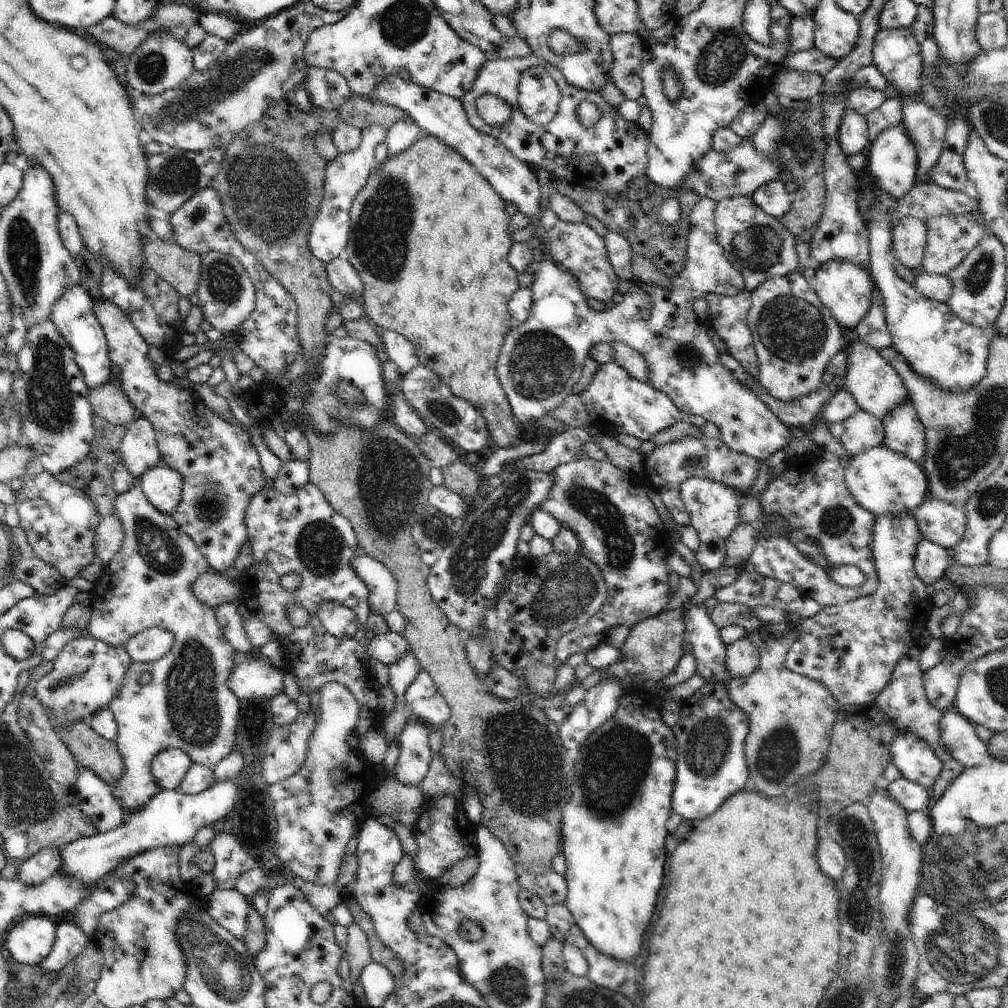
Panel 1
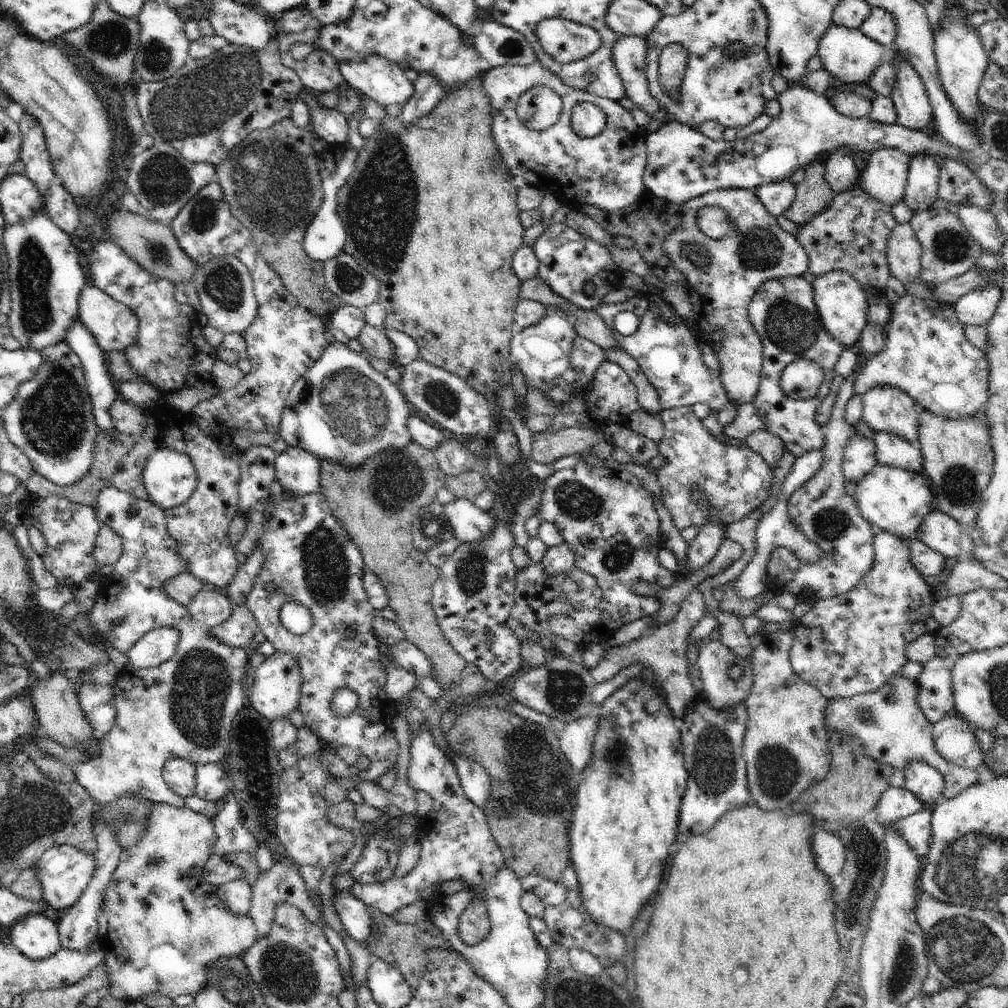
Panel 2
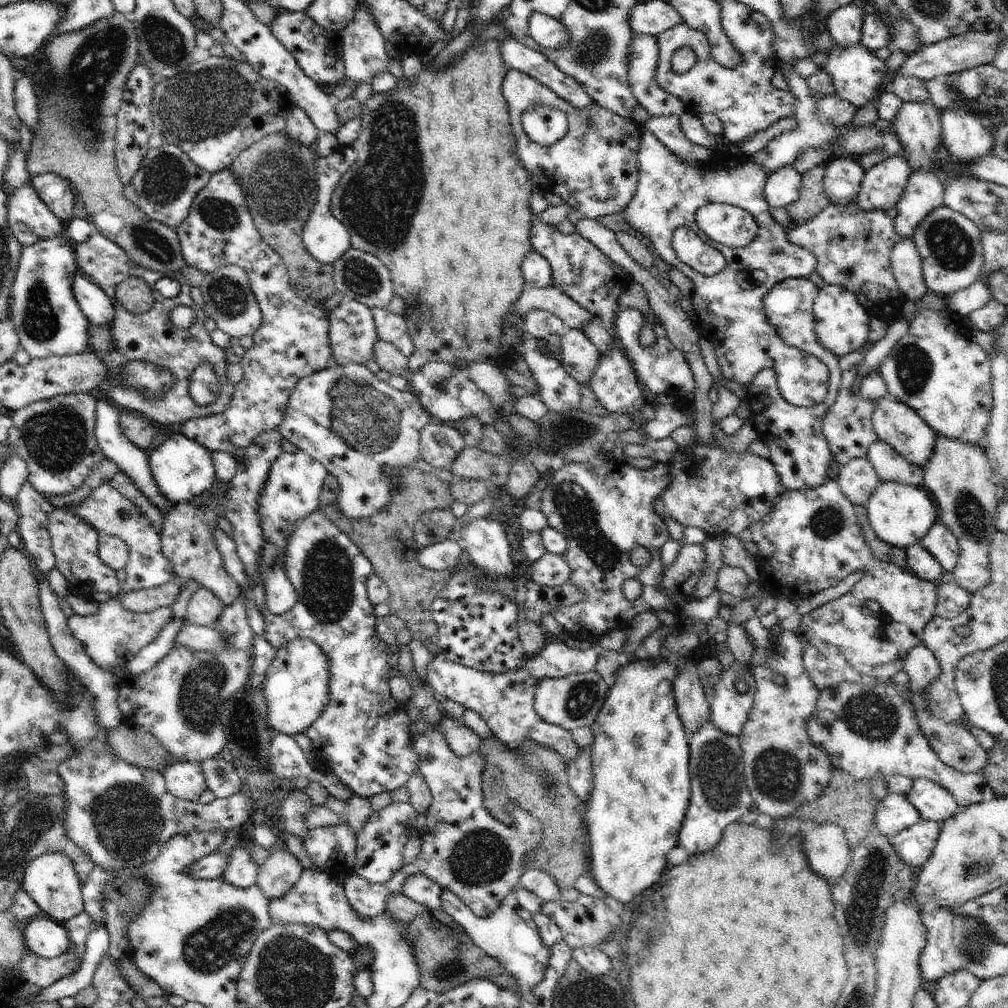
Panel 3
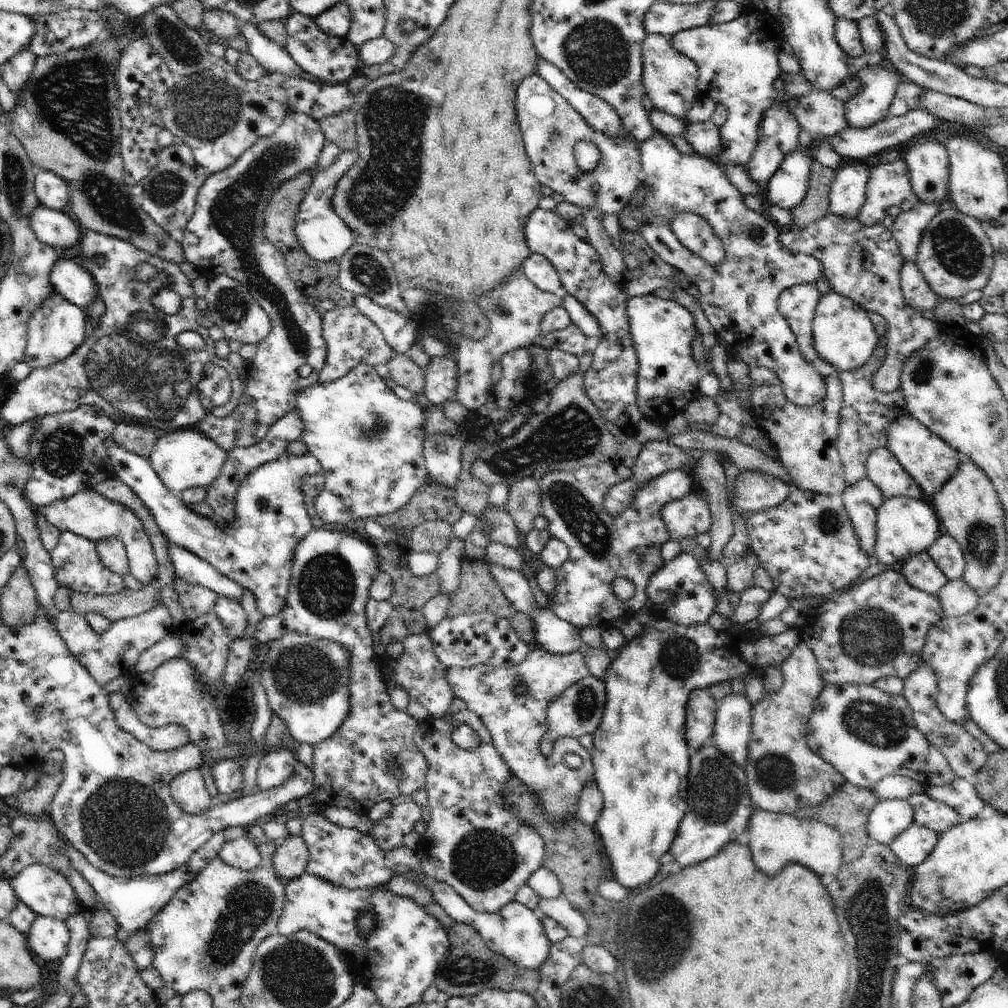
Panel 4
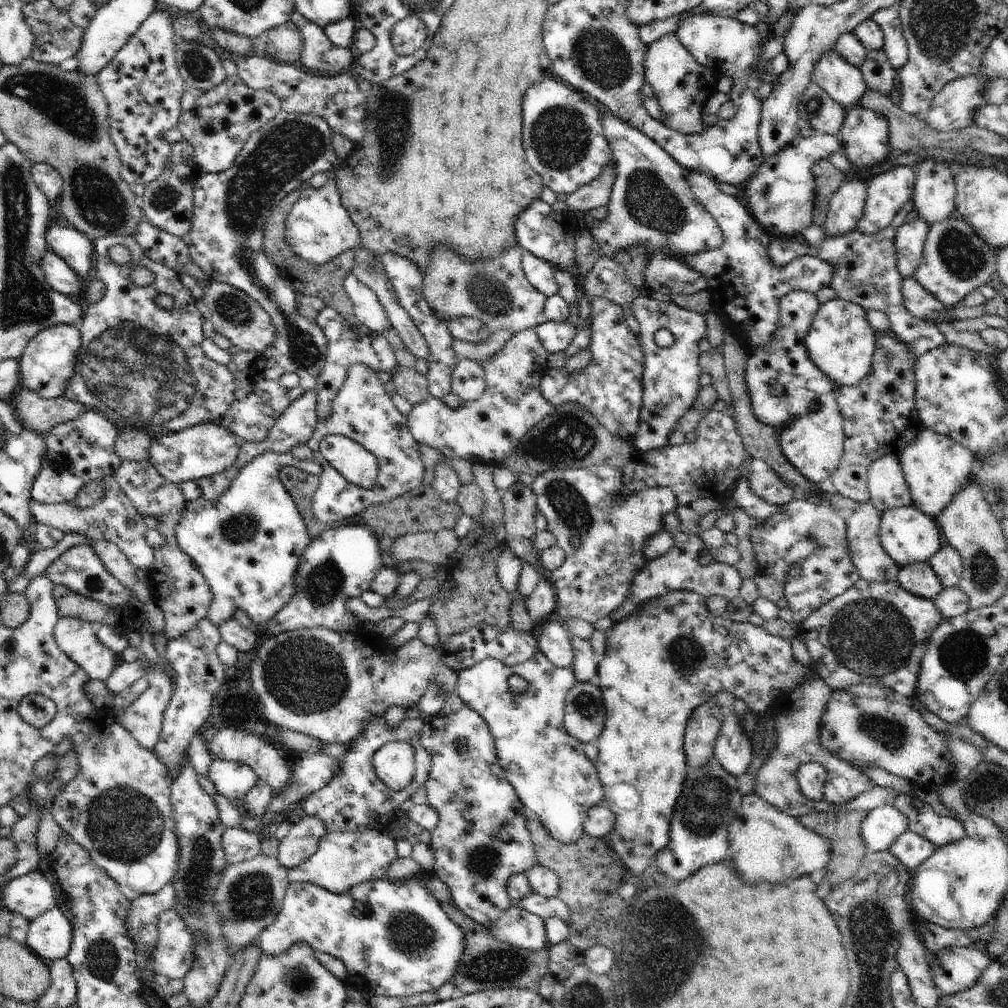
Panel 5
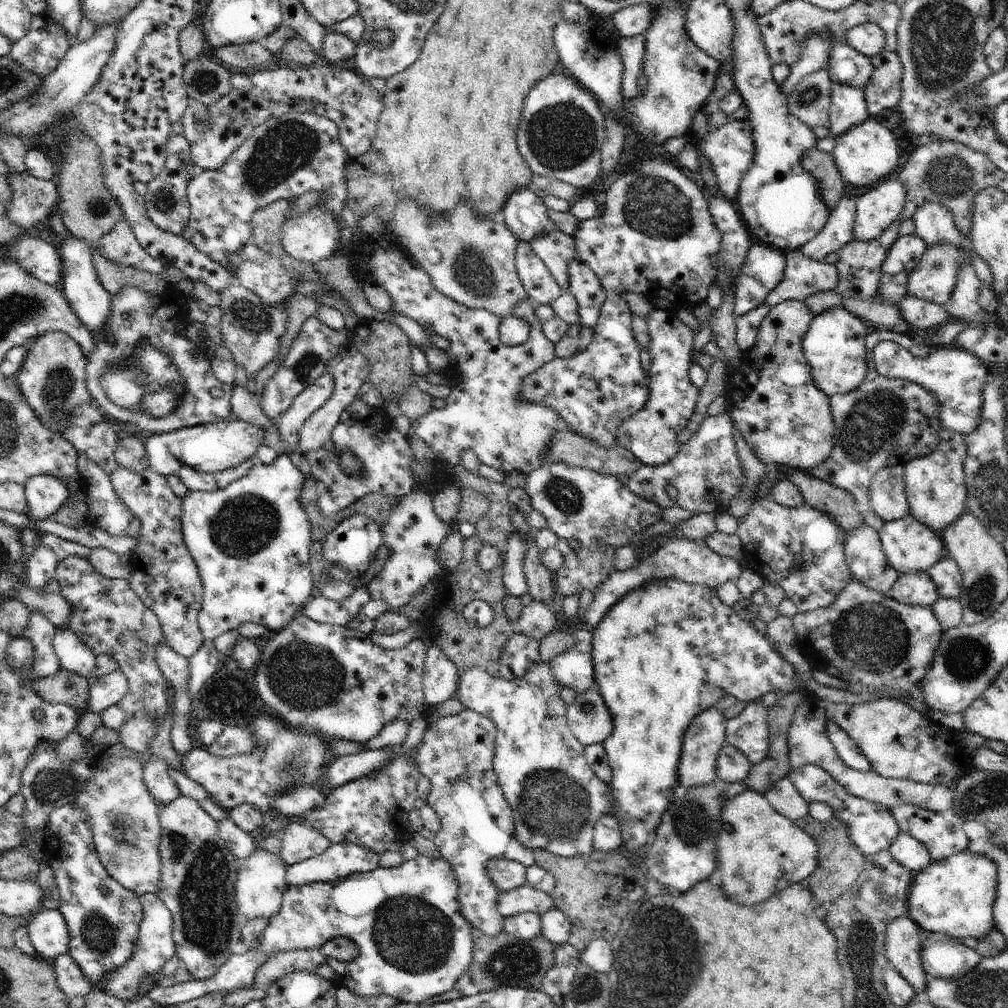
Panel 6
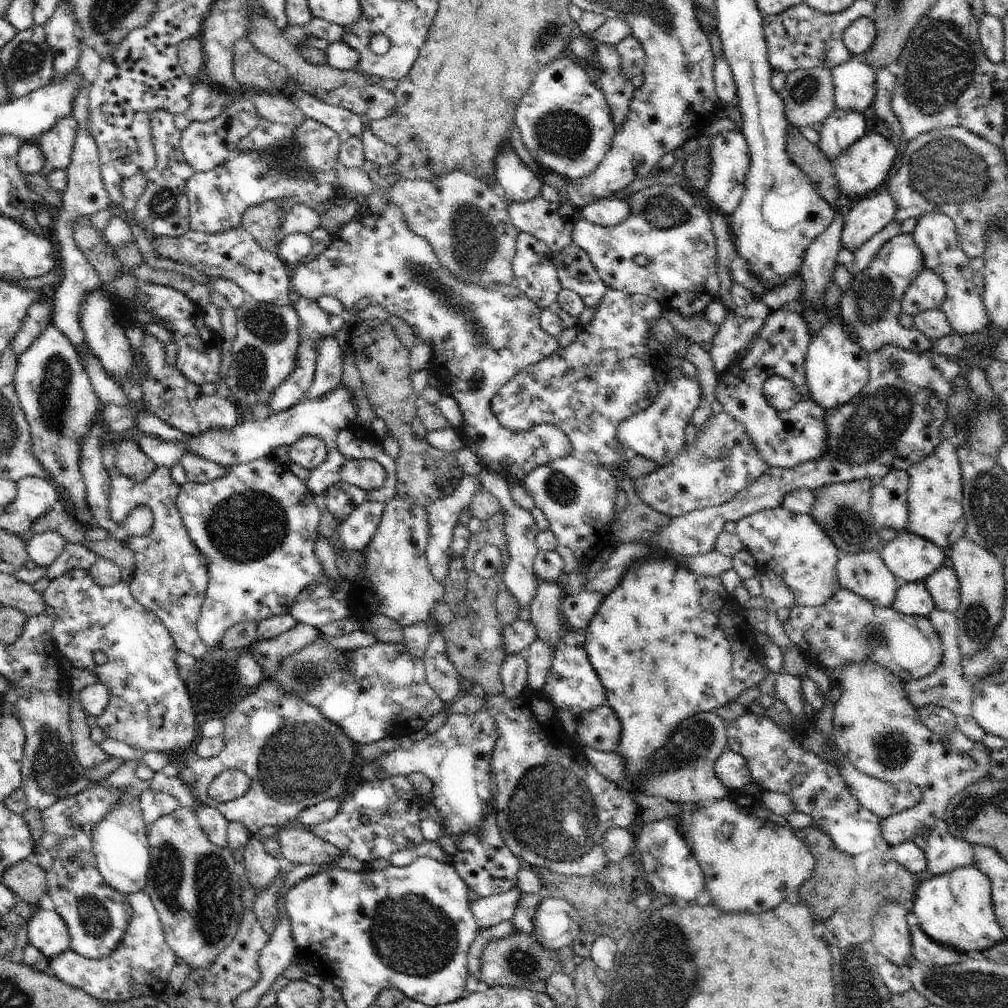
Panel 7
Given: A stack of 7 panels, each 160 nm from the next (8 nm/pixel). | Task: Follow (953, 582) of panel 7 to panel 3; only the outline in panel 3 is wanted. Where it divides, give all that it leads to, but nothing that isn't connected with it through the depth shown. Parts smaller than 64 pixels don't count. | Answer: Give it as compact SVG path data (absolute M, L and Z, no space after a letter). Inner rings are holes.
M934 523L919 543L934 556L944 572L956 566L961 548L957 536L946 525Z

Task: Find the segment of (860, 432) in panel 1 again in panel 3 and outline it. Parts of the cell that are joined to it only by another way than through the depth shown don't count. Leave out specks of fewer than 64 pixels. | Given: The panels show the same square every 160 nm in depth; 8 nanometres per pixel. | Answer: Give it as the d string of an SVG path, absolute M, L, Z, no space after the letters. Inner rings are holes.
M866 456L852 459L841 467L837 481L842 494L849 498L853 505L865 508L880 482L874 467Z

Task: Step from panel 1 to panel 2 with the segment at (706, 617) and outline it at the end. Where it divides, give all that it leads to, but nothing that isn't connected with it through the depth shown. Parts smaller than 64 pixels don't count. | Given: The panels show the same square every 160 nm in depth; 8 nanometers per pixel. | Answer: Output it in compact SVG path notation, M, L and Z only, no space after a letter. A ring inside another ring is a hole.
M705 638L700 644L701 650L697 664L701 670L701 678L705 690L704 698L707 699L707 703L717 711L724 711L739 704L745 704L745 700L750 696L753 683L753 662L747 662L730 647L722 644L720 640L711 641L709 638ZM734 664L744 667L744 676L738 682L734 682L728 677L728 668L734 666Z

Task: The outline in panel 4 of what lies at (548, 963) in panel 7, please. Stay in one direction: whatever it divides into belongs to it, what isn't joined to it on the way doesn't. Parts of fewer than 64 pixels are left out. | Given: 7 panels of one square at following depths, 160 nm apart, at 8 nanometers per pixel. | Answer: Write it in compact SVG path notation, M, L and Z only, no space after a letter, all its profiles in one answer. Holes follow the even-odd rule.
M436 901L426 905L425 910L433 917L436 917L439 923L442 923L442 926L449 934L451 942L451 952L447 954L443 965L439 967L437 978L433 982L433 985L440 990L446 992L450 997L467 997L486 989L522 991L531 995L538 990L541 981L540 968L523 969L515 965L509 958L504 957L503 954L490 950L475 928L450 918ZM470 968L472 968L472 976L468 974Z

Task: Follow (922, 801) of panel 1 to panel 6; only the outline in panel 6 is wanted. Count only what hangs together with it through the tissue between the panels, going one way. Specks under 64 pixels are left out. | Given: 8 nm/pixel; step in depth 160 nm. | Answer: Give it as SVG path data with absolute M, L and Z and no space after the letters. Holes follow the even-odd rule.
M808 763L800 768L792 769L788 776L808 804L824 802L832 808L834 817L846 823L849 839L852 844L859 848L863 857L888 850L900 834L898 823L888 809L885 809L881 804L851 795L838 781L834 780L828 771L820 768L820 766Z

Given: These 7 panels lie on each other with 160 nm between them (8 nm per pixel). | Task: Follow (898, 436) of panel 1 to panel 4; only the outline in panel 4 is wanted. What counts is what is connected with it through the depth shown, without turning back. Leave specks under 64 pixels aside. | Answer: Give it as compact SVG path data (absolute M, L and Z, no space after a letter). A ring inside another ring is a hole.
M887 446L873 450L867 458L865 466L867 477L880 489L883 500L892 497L908 497L916 500L923 498L923 492L918 483L914 482L912 476L906 472L906 469Z

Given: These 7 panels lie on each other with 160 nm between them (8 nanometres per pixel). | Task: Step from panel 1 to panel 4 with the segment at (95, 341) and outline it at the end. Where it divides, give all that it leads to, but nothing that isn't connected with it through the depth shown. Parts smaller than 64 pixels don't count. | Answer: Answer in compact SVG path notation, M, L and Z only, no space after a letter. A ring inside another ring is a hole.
M112 437L106 440L105 447L109 450L109 463L115 476L132 488L150 509L168 541L193 552L202 560L209 562L220 574L237 582L243 589L250 590L254 595L257 609L265 617L275 616L284 608L289 593L291 568L297 544L313 529L300 488L304 475L313 475L323 470L320 461L313 454L307 453L302 456L284 454L253 470L237 488L232 525L220 525L217 517L199 515L189 509L181 500L180 495L170 492L164 486L150 463L140 455L119 447Z

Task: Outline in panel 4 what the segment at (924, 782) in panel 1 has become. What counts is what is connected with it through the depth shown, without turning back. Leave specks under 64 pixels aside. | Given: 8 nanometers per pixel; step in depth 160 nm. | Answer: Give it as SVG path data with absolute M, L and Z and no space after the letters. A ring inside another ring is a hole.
M925 792L910 795L907 801L914 811L913 822L938 835L962 823L960 815L953 808L935 801Z

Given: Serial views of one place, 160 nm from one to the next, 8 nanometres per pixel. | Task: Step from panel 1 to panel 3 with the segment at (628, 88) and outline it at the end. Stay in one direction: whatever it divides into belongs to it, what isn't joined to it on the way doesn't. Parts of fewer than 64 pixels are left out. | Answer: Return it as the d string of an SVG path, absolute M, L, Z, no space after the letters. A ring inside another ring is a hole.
M637 35L629 48L629 87L650 116L680 115L686 111L678 95L664 90L657 81L659 44L656 35Z

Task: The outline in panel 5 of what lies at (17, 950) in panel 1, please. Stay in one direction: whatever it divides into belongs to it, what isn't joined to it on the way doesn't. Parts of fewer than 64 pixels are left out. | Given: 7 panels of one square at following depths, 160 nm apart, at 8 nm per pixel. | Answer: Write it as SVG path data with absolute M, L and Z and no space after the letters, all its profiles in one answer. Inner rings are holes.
M54 906L30 921L27 947L44 962L51 963L65 958L70 952L72 939L71 920Z

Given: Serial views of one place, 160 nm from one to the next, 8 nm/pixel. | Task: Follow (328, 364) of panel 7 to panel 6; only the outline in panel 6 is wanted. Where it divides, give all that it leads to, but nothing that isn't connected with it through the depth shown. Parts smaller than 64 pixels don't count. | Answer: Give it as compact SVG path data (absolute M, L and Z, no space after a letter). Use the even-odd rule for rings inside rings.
M326 370L310 386L307 386L290 405L290 408L280 416L276 428L281 440L291 452L296 452L299 443L299 430L319 408L331 399L335 389L334 375Z

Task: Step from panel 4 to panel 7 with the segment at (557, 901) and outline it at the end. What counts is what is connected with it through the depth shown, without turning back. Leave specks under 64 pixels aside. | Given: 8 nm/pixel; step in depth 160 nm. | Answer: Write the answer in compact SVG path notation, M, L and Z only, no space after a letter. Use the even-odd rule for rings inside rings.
M516 886L501 895L482 897L472 901L470 912L474 915L476 924L479 926L477 934L480 934L486 928L490 928L490 926L500 924L504 920L510 920L514 914L516 904L520 900L535 901L533 897L530 899L524 897Z

